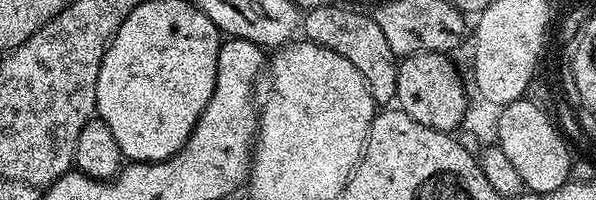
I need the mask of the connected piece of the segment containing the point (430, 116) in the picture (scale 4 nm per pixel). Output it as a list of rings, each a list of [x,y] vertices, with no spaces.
[[[419,53],[399,62],[398,91],[395,104],[405,113],[431,129],[452,133],[464,124],[470,93],[460,82],[460,73],[448,53]]]

